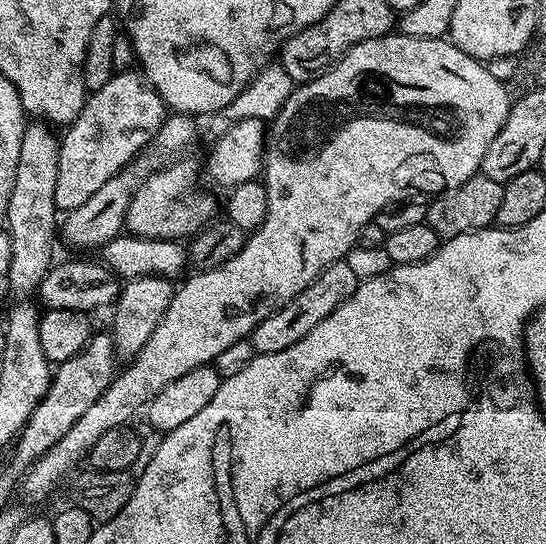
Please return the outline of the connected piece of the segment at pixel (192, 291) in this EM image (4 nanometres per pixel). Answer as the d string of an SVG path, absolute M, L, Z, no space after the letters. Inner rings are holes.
M388 35L369 39L365 43L357 43L357 47L350 49L336 65L326 69L320 77L300 84L289 95L285 107L281 107L278 115L269 122L269 128L265 133L265 164L261 180L269 195L269 211L265 215L263 226L248 236L247 244L243 246L241 251L237 251L237 255L233 255L233 259L229 259L229 263L216 269L192 272L192 277L188 276L182 282L184 285L180 284L176 288L161 323L157 323L153 335L149 335L149 343L145 343L145 347L141 347L141 351L135 358L126 362L127 370L124 373L123 370L116 372L111 385L105 387L105 391L95 400L93 407L89 407L89 411L85 411L85 415L81 415L81 419L77 419L77 423L73 423L73 427L69 427L69 435L61 435L61 440L53 447L49 447L49 451L45 451L45 455L41 455L41 459L37 459L37 463L33 463L30 469L23 474L21 493L23 489L24 495L31 501L45 500L63 480L64 484L76 472L79 467L77 465L82 459L84 462L84 459L91 452L93 443L97 443L97 439L101 439L101 435L105 435L105 431L124 428L130 422L127 420L138 409L140 412L147 406L162 389L169 387L169 383L173 383L173 379L181 379L181 375L185 375L185 371L193 371L193 367L212 364L215 357L221 355L221 351L225 351L225 347L233 347L233 343L250 338L251 332L259 326L261 319L265 319L270 313L277 311L285 303L289 303L289 299L293 299L301 291L305 291L305 287L309 287L309 283L313 283L313 279L317 279L317 275L321 275L321 271L325 271L333 263L344 260L349 250L355 248L361 227L374 221L381 211L381 207L394 205L396 201L404 200L410 194L407 193L410 189L416 189L419 193L427 193L426 195L438 195L444 193L446 189L452 189L465 183L465 179L474 177L482 170L485 151L489 151L489 143L493 143L493 139L497 139L497 135L511 110L513 97L512 94L507 94L507 89L508 86L504 82L493 79L493 75L487 70L484 62L477 60L476 57L465 55L465 51L461 51L451 40L443 37L405 37L402 35Z

